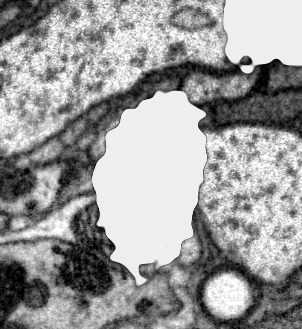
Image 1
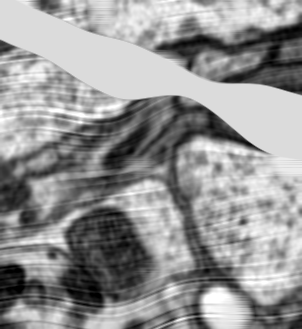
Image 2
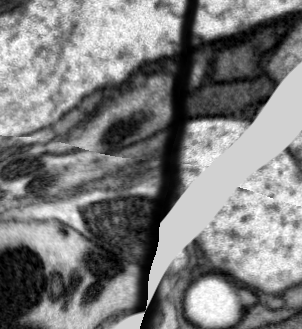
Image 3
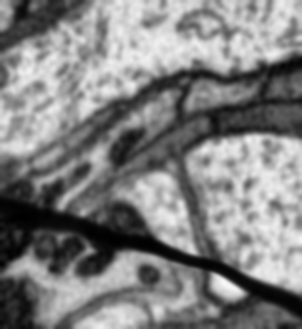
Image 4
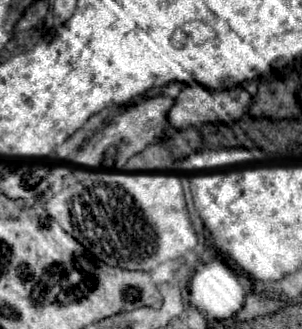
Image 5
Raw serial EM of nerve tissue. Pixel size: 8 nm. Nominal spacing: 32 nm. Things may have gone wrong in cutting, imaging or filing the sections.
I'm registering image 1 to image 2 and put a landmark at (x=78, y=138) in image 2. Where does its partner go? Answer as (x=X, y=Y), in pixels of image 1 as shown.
(x=83, y=122)

